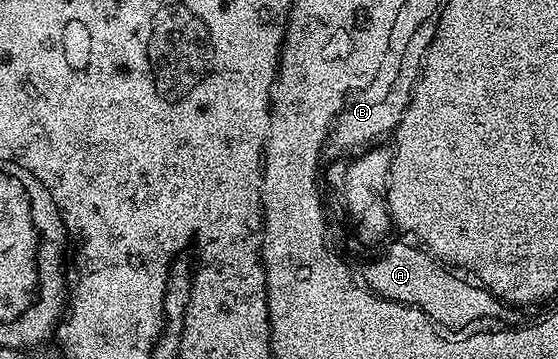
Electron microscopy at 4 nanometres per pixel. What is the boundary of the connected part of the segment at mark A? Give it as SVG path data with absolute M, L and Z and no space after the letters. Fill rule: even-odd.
M405 242L389 244L385 251L373 259L372 265L364 268L361 275L364 285L374 289L379 288L381 292L401 300L419 302L435 318L439 318L443 324L449 324L449 326L461 326L473 320L475 316L489 314L489 292L484 286L474 284L462 277L460 273L446 268L420 245Z

